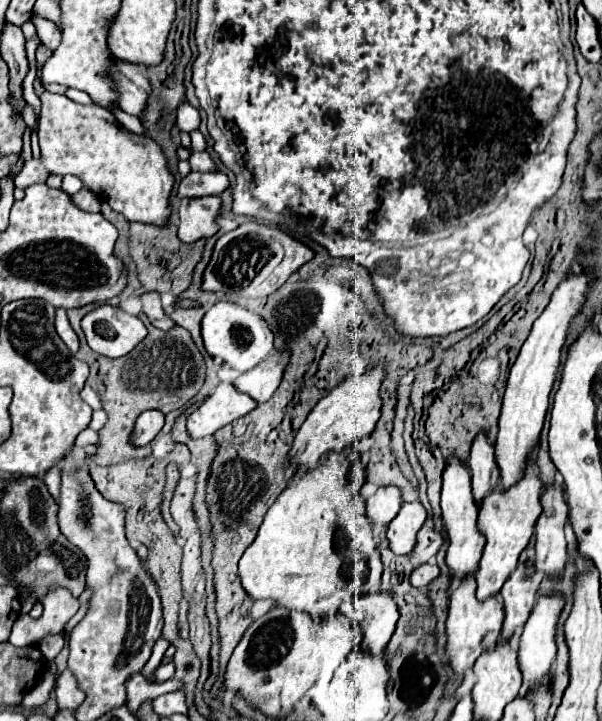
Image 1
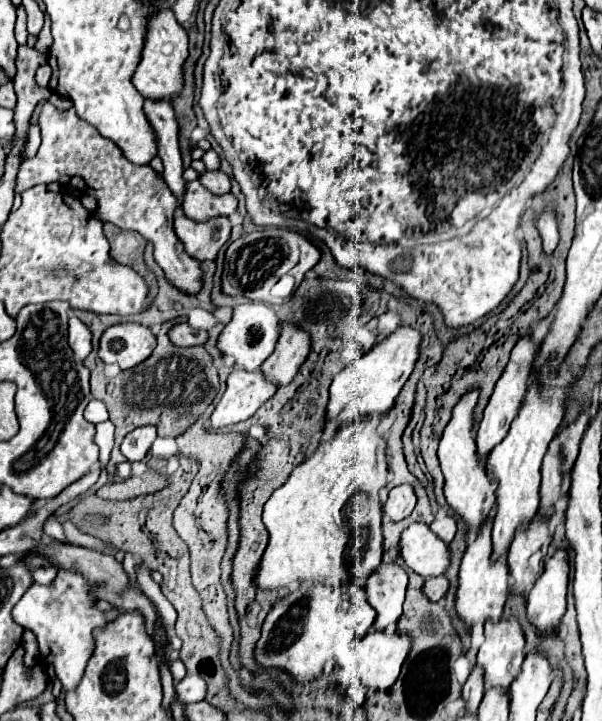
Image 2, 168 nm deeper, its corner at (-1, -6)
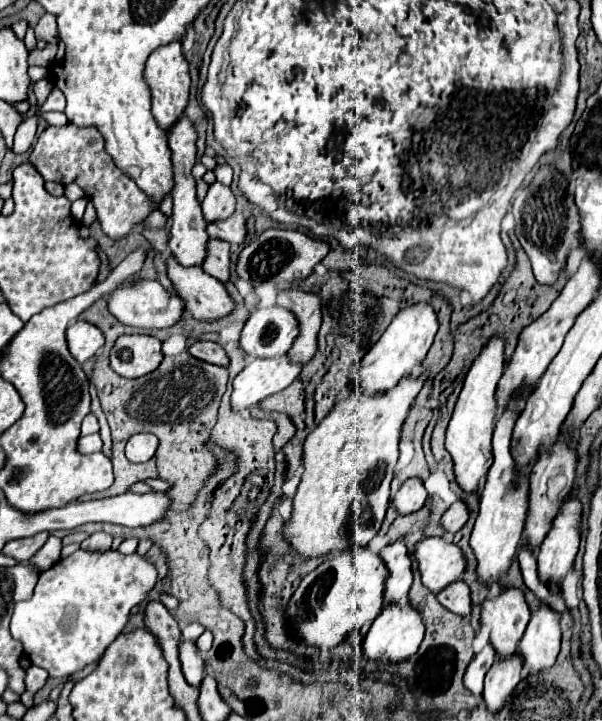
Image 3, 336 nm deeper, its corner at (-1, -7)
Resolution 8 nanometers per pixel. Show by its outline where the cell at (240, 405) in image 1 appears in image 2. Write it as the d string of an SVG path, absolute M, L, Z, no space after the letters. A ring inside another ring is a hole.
M232 371L226 391L212 413L212 429L222 429L250 419L274 393L276 385L266 383L260 371Z

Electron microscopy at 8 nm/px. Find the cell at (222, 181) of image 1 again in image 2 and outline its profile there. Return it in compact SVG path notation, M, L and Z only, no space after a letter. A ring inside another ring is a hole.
M190 181L186 185L180 207L182 207L184 215L188 215L190 219L202 221L202 219L210 219L214 215L232 215L236 211L236 205L238 205L238 201L236 201L234 193L214 195L212 191L202 187L202 183Z

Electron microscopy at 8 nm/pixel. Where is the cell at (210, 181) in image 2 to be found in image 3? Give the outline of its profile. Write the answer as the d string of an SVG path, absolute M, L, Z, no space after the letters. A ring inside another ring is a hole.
M214 182L202 202L204 220L210 224L210 222L230 218L234 214L234 204L236 204L236 200L234 200L232 190L220 182Z

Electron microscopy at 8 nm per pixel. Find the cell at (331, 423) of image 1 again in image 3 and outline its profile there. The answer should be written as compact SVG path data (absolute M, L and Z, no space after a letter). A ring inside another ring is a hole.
M412 304L400 310L388 330L382 334L382 338L370 348L370 352L356 368L354 380L358 380L358 384L364 386L368 392L386 392L394 388L394 384L398 384L398 380L406 376L406 372L412 372L414 366L426 356L436 332L438 318L430 304Z

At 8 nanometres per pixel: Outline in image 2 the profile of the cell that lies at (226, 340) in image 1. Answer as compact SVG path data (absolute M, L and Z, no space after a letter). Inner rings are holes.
M244 303L234 307L232 319L224 325L216 347L222 355L234 357L236 365L240 365L244 371L256 371L264 363L264 359L274 351L276 341L278 341L276 313L264 303Z

